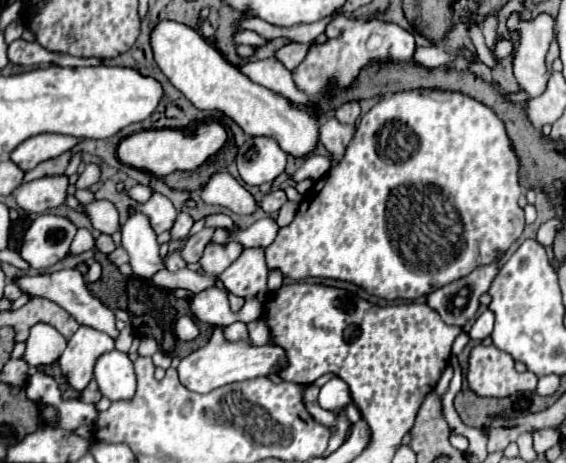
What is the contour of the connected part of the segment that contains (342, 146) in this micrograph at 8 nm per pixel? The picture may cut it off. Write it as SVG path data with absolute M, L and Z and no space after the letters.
M334 116L326 118L320 126L320 142L334 156L334 164L338 164L356 134L356 126L342 124Z

